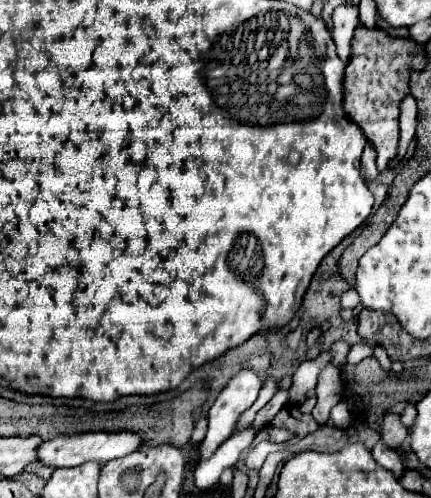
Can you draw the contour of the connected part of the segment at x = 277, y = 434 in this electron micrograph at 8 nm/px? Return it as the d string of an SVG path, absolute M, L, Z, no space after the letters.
M264 426L255 436L254 441L270 440L270 442L286 442L290 440L294 434L290 430L278 430L274 426Z

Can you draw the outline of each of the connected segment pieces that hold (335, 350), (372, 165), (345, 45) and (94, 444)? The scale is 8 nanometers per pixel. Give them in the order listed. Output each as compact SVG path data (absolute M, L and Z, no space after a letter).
M338 340L330 346L330 352L332 352L332 362L334 366L344 366L346 364L346 356L350 352L350 344L344 342L344 340Z
M370 144L364 148L364 154L362 154L362 170L364 170L364 174L366 174L368 180L374 180L374 178L378 176L374 154L376 154L376 152L374 152L374 148L372 148Z
M346 2L340 4L334 10L332 38L334 38L334 44L336 44L336 52L342 60L348 60L348 56L350 56L350 40L352 40L352 34L356 30L356 26L360 24L358 15L358 5L346 4Z
M88 432L88 434L76 434L76 436L58 436L52 440L40 442L36 454L38 462L42 466L52 466L52 468L72 468L80 466L88 460L106 464L116 458L124 458L132 454L136 448L140 448L140 440L136 436L128 436L128 432Z

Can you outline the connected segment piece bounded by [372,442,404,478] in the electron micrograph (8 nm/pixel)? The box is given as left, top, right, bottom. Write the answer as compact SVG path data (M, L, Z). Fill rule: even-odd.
M378 442L378 444L374 446L372 456L374 456L374 460L376 460L380 466L384 466L386 470L390 470L396 478L402 478L402 474L404 474L404 464L402 464L402 460L400 460L400 456L398 456L396 452L392 452L390 448L384 448L384 442Z

